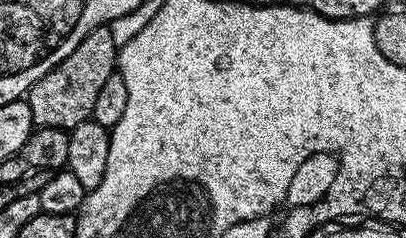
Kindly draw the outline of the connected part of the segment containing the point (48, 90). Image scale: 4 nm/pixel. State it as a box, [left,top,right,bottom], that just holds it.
[28,27,120,130]

